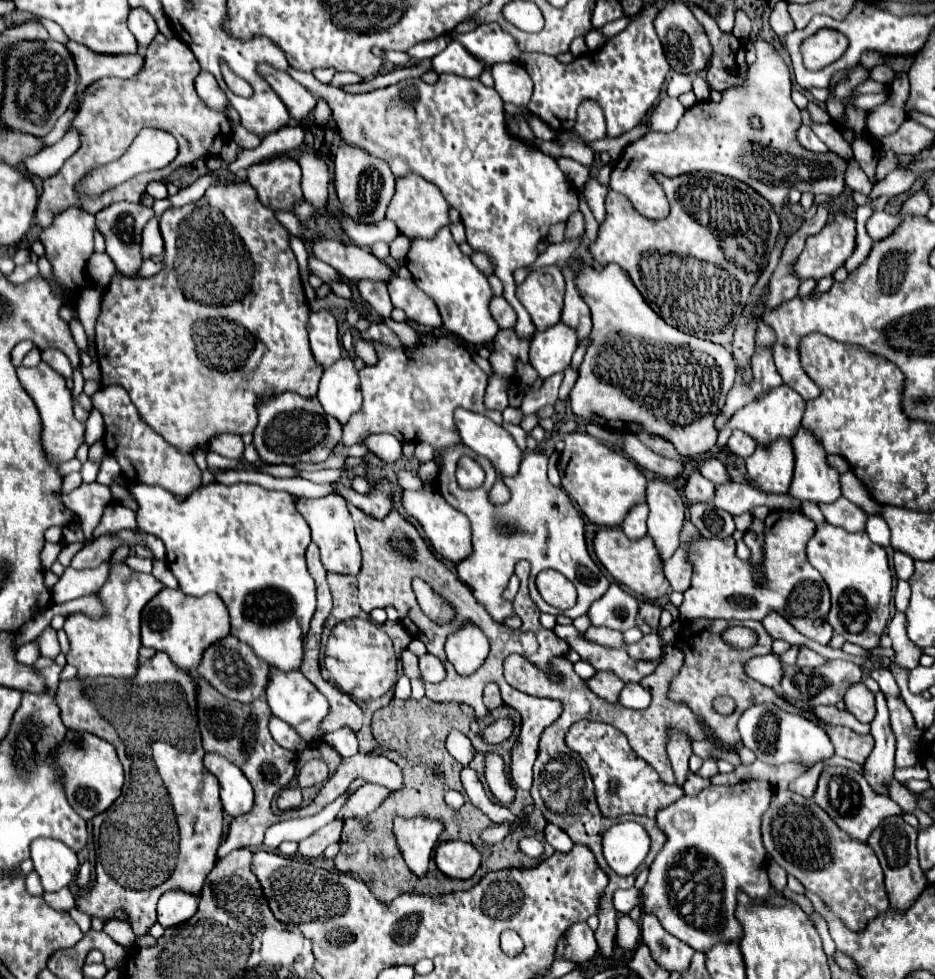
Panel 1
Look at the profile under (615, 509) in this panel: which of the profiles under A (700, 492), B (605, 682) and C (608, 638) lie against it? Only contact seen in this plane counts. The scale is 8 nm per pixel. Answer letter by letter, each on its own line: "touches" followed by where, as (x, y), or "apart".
A: apart
B: apart
C: apart

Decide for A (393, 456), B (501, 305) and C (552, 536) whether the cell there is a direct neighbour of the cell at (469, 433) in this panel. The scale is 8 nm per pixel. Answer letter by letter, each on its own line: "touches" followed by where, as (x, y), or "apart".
A: apart
B: apart
C: touches (482, 456)

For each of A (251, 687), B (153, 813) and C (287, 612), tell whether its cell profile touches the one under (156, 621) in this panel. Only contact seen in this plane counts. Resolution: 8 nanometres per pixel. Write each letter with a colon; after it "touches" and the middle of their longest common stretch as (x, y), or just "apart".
A: touches (207, 647)
B: touches (172, 661)
C: touches (225, 607)

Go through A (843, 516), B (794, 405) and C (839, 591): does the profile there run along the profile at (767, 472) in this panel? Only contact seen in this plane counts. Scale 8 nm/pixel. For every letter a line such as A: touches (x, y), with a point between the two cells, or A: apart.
A: apart
B: touches (773, 442)
C: apart

